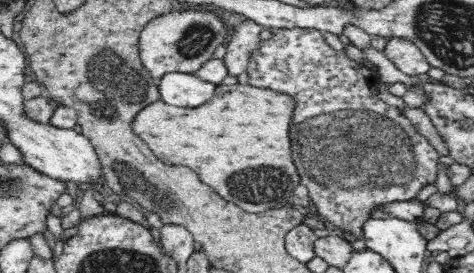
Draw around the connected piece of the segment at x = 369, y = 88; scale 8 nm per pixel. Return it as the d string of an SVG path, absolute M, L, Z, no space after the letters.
M269 28L271 37L267 40L259 42L259 48L251 52L249 56L249 64L245 72L248 75L248 84L264 89L271 89L275 92L289 95L295 101L295 112L293 112L293 130L295 130L295 140L291 140L291 154L293 154L294 166L300 175L300 184L305 185L309 189L310 199L314 201L319 209L319 215L323 218L323 222L329 222L332 229L341 232L353 232L357 238L363 237L363 224L371 217L372 211L378 204L385 202L395 202L395 200L413 200L419 191L428 184L435 183L438 175L439 154L437 150L429 144L429 142L419 134L419 131L411 125L411 122L397 108L385 103L379 97L380 80L377 72L349 59L343 51L333 49L320 31L315 28Z

